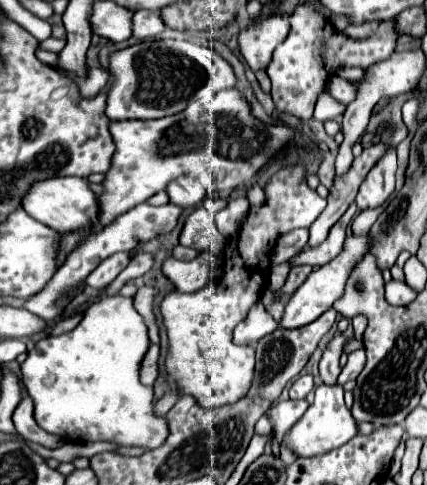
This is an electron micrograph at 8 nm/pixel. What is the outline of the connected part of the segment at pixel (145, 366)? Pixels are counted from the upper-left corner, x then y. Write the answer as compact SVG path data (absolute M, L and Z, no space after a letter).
M151 343L143 361L141 361L141 381L143 385L153 385L157 379L157 359L159 359L159 345Z

